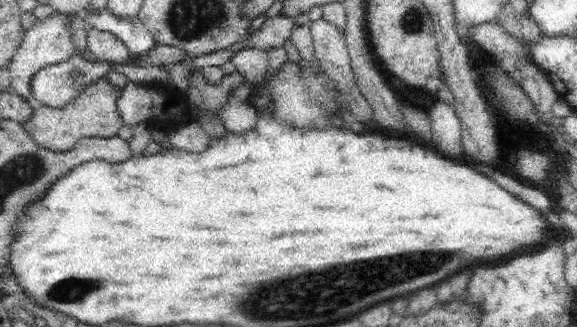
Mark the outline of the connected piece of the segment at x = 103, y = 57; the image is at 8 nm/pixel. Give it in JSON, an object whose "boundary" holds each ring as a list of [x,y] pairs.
{"boundary":[[[94,28],[87,29],[87,48],[99,61],[104,63],[124,64],[131,59],[130,50],[123,40],[109,32]]]}

